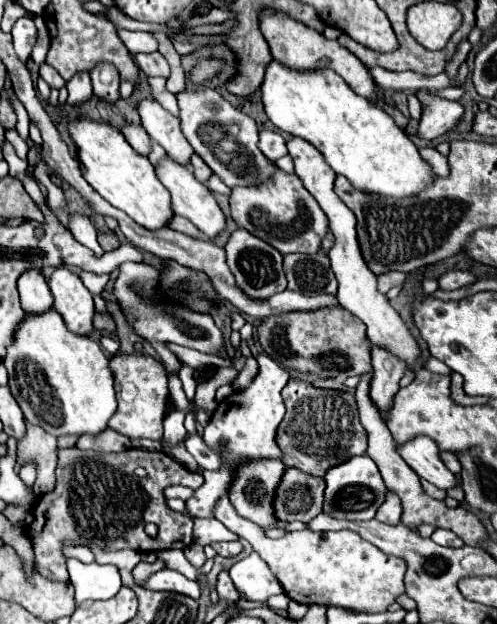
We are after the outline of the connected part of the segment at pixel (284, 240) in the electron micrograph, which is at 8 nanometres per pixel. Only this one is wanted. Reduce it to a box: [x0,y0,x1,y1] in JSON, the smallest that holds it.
[230,169,328,255]

